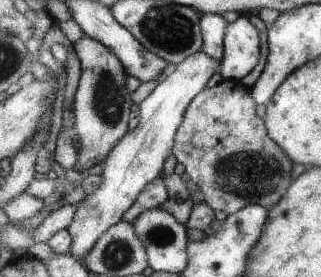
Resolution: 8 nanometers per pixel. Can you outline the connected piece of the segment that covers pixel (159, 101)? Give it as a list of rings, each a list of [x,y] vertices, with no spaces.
[[[203,49],[199,50],[175,66],[173,71],[169,71],[136,108],[140,123],[125,134],[105,161],[100,171],[103,182],[99,188],[79,202],[77,212],[68,226],[72,236],[69,254],[82,261],[93,250],[101,235],[123,219],[124,212],[134,203],[145,184],[160,177],[167,156],[173,156],[176,133],[182,126],[186,111],[197,94],[206,88],[211,76],[219,71],[221,64],[221,61],[205,53]]]

